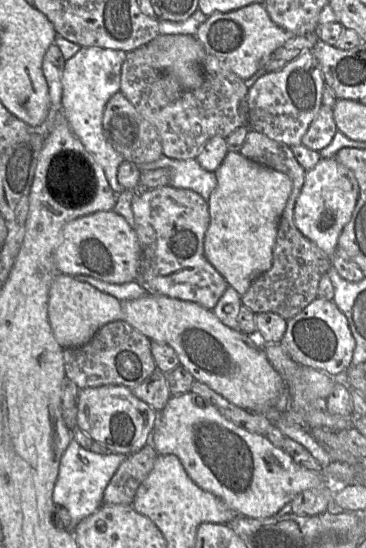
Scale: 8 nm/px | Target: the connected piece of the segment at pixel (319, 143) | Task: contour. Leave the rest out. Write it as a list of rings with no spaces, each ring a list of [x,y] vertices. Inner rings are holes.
[[[321,105],[302,138],[302,144],[309,149],[319,152],[330,144],[337,130],[333,118],[333,109]]]

